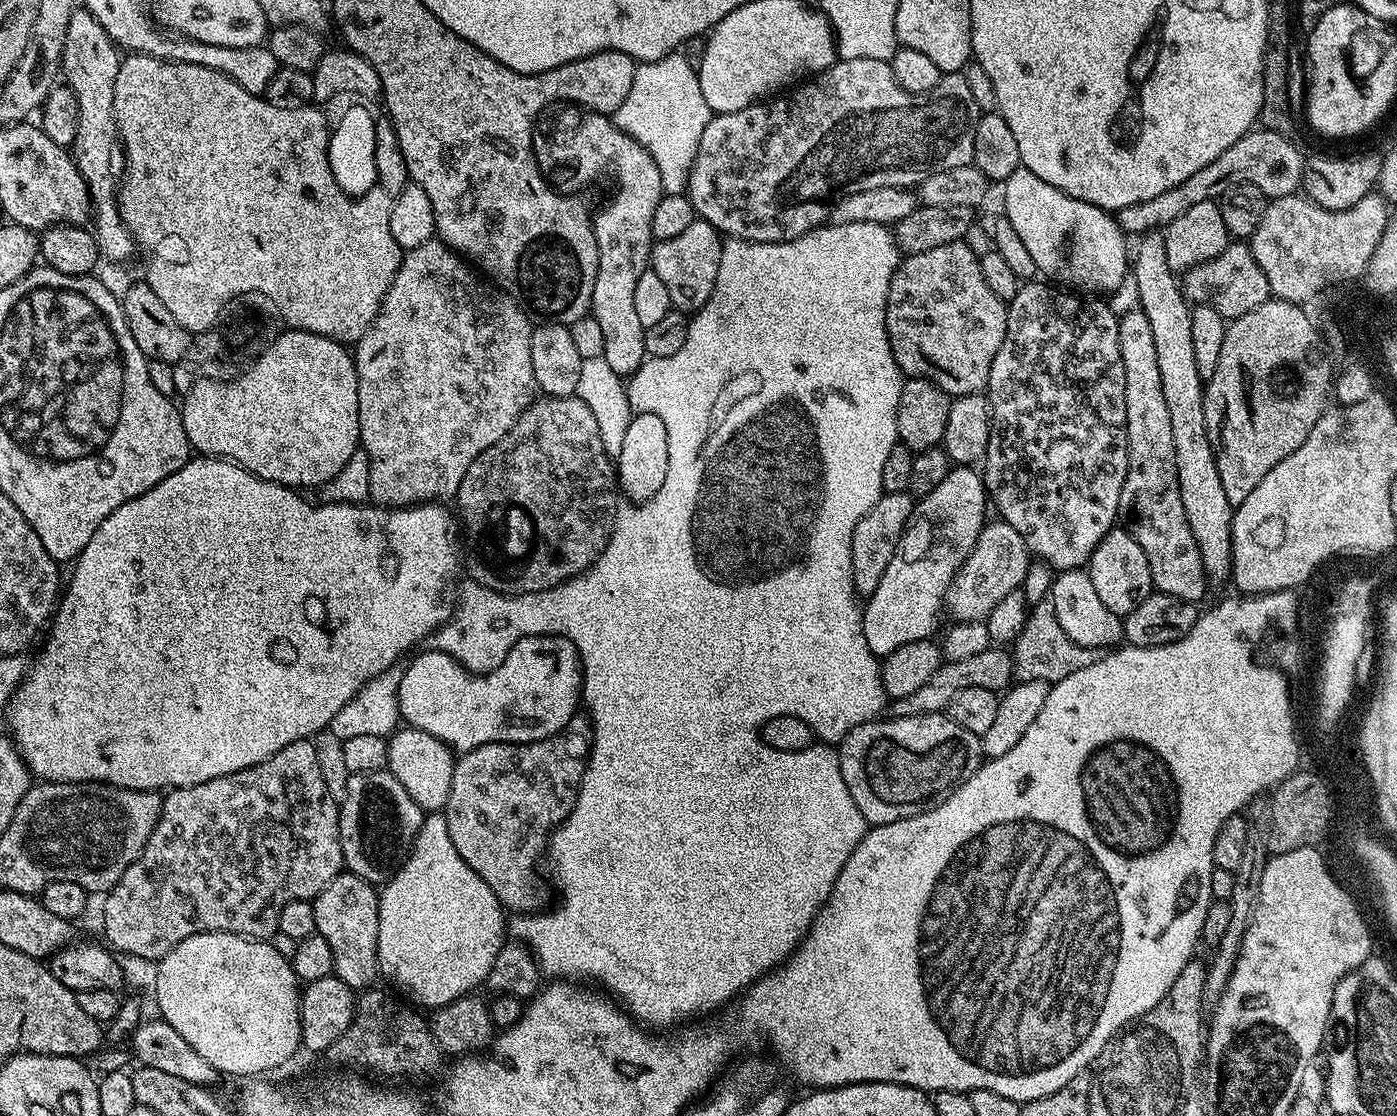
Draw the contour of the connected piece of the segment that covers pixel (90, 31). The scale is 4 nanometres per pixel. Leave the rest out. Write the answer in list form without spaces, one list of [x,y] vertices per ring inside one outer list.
[[[77,7],[66,25],[66,46],[60,63],[63,79],[74,90],[74,98],[78,98],[78,130],[70,151],[92,199],[90,231],[105,261],[128,260],[134,249],[132,235],[122,222],[118,203],[118,189],[124,174],[124,146],[114,118],[114,82],[121,59],[121,49],[116,47],[110,34],[102,30],[98,18],[84,7]]]

